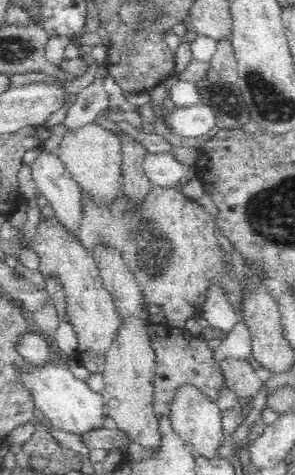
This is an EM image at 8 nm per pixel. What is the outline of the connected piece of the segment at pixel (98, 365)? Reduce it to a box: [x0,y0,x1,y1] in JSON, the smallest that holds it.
[31,218,121,373]

